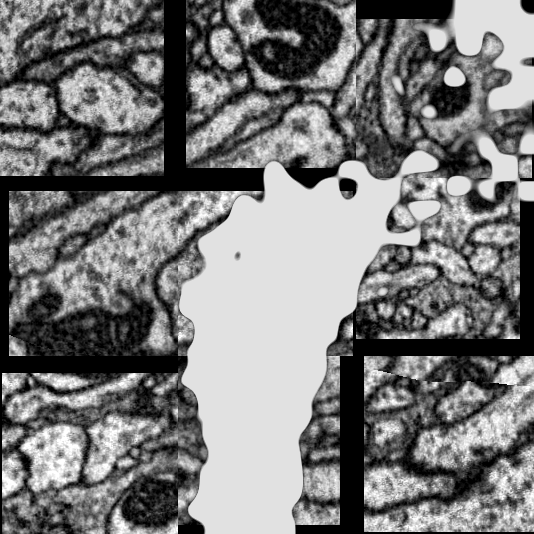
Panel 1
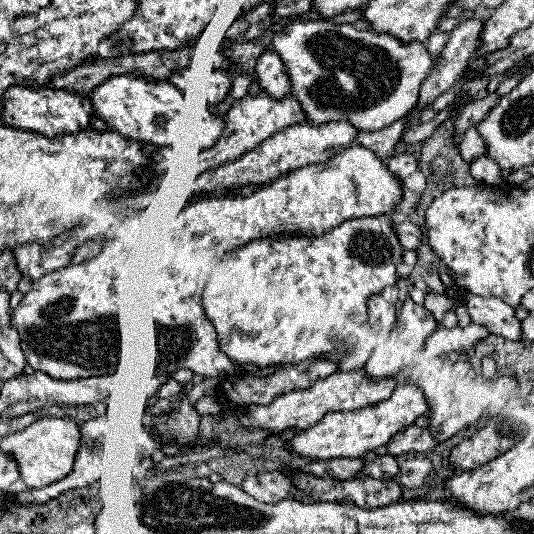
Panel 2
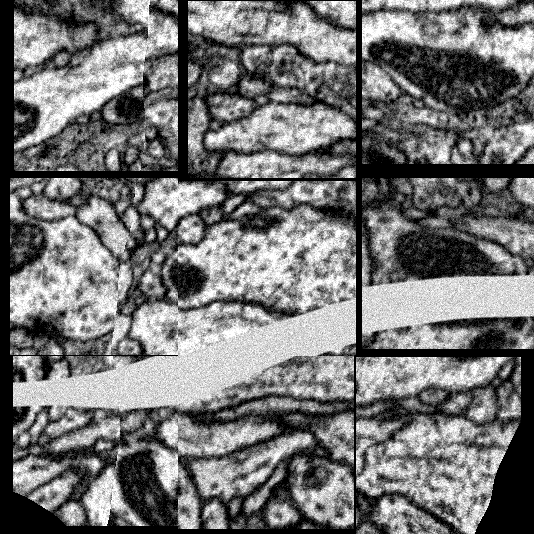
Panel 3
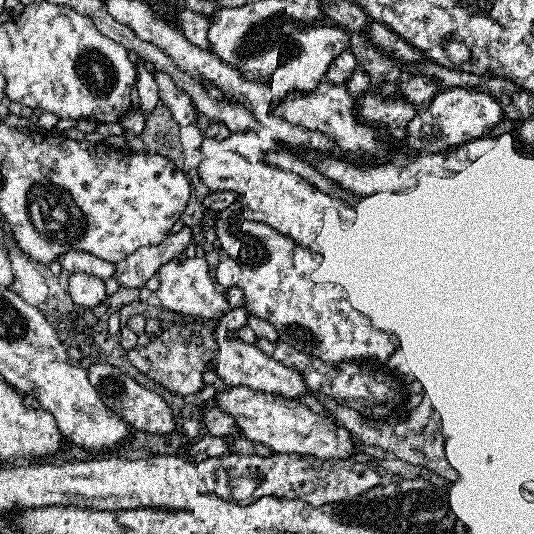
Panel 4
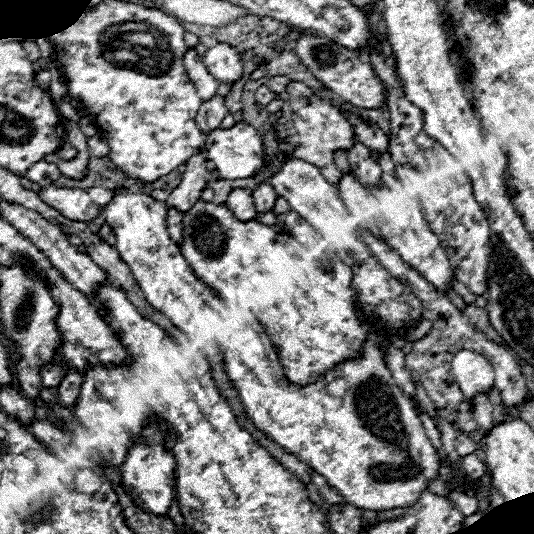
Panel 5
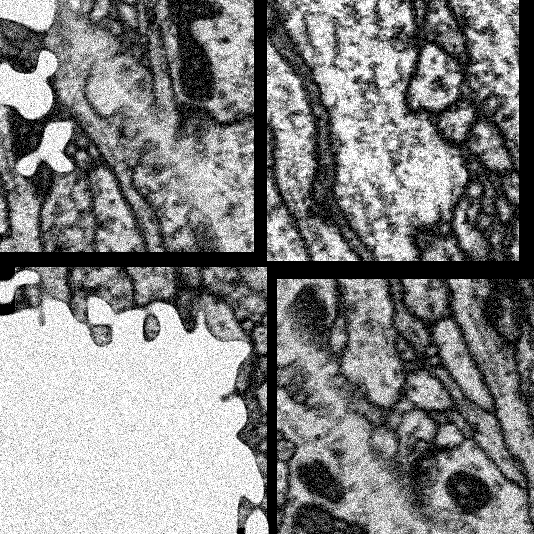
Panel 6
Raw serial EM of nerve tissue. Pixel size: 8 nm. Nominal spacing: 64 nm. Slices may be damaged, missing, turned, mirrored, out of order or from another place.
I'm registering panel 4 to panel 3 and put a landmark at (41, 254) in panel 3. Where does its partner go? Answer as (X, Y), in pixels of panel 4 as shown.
(87, 216)

